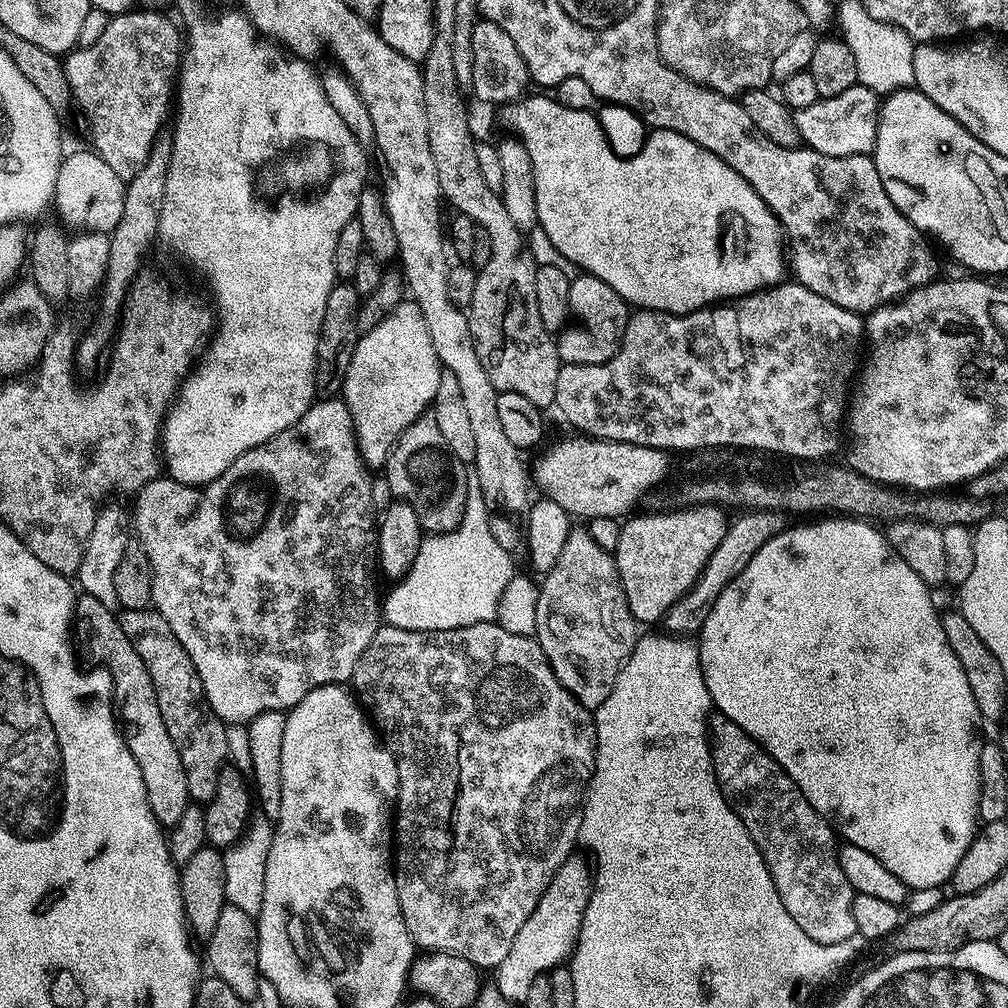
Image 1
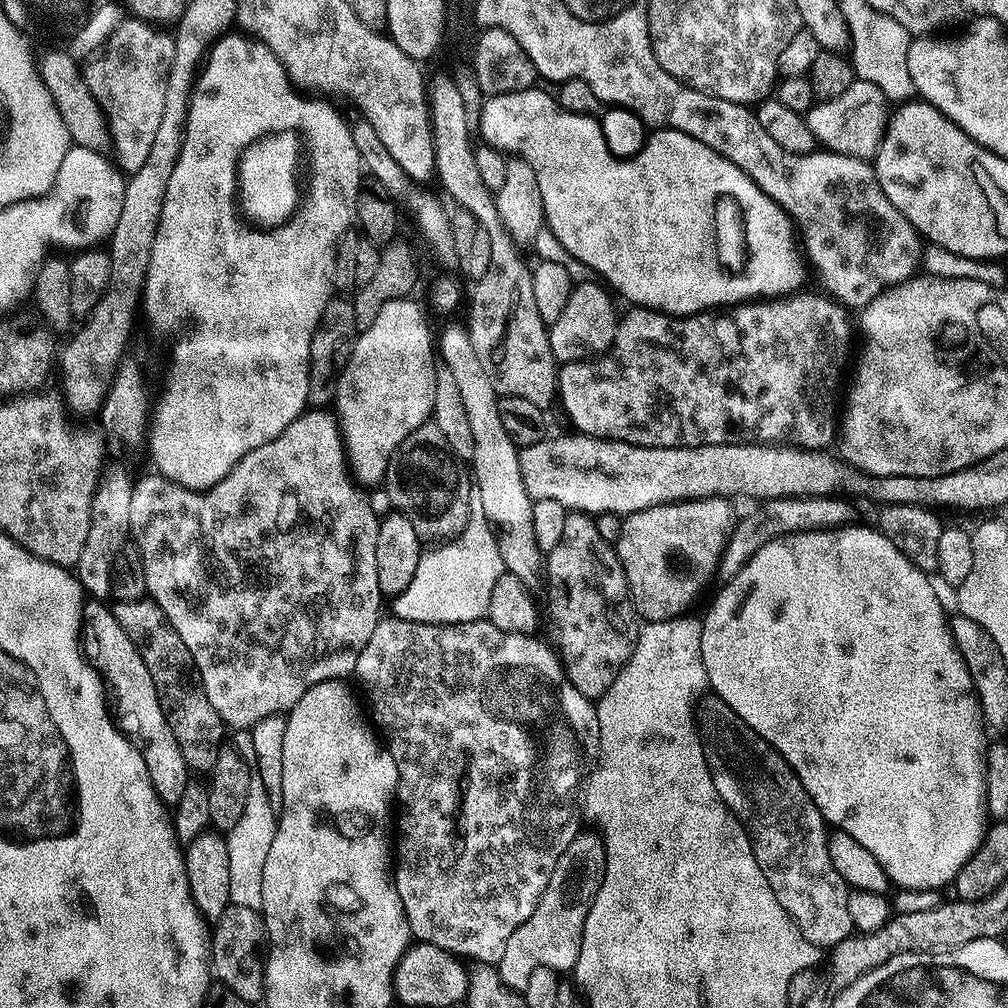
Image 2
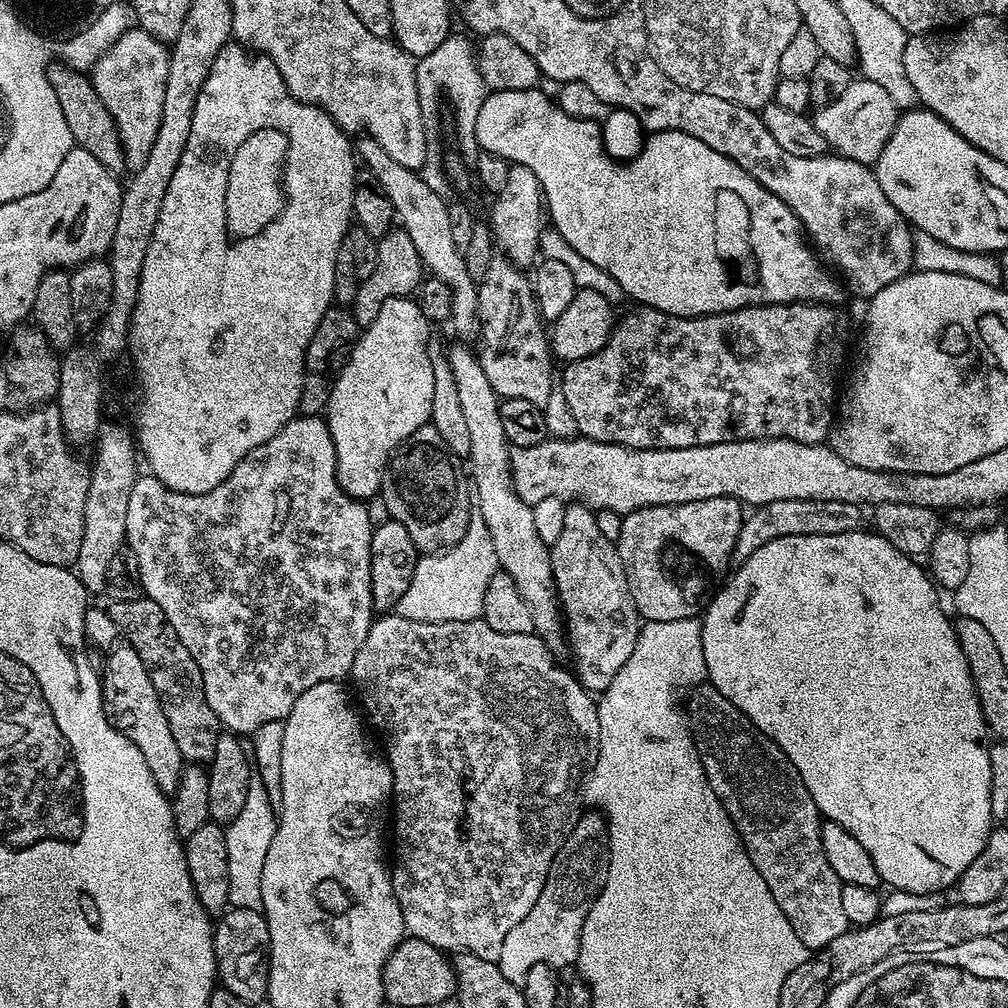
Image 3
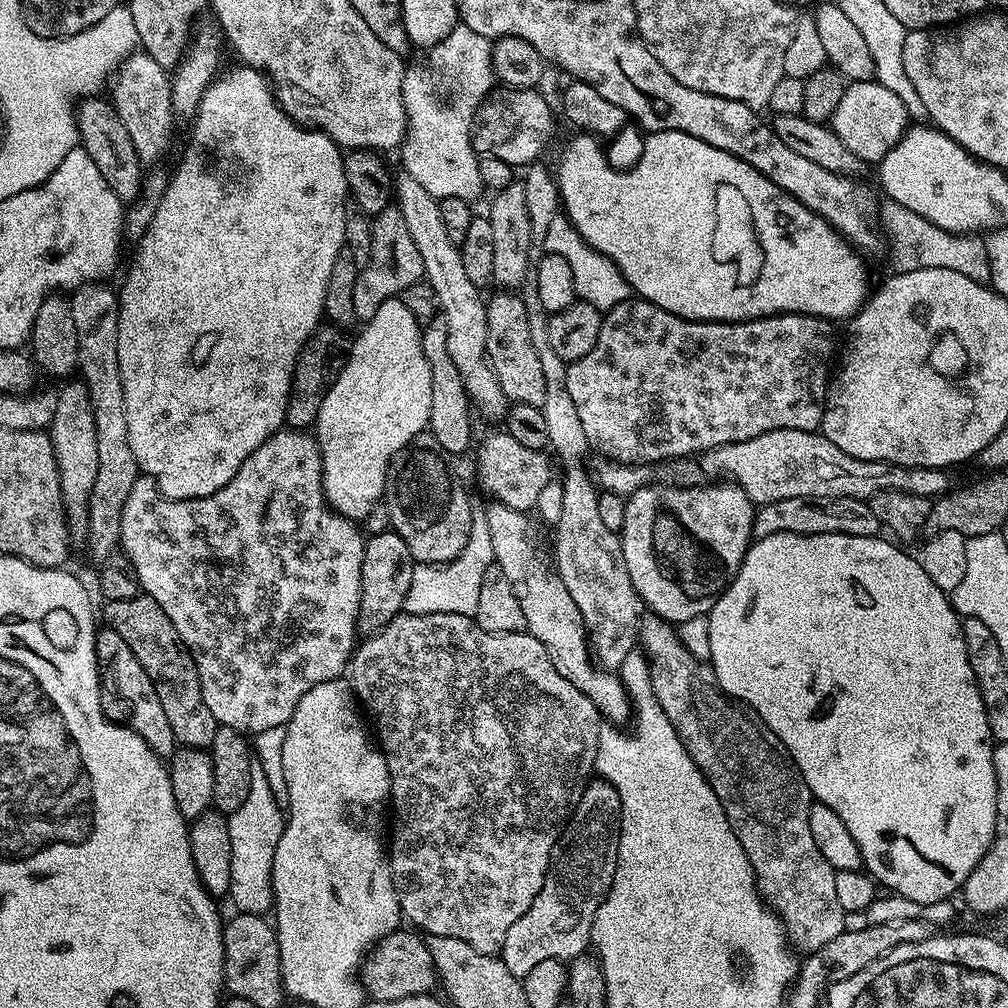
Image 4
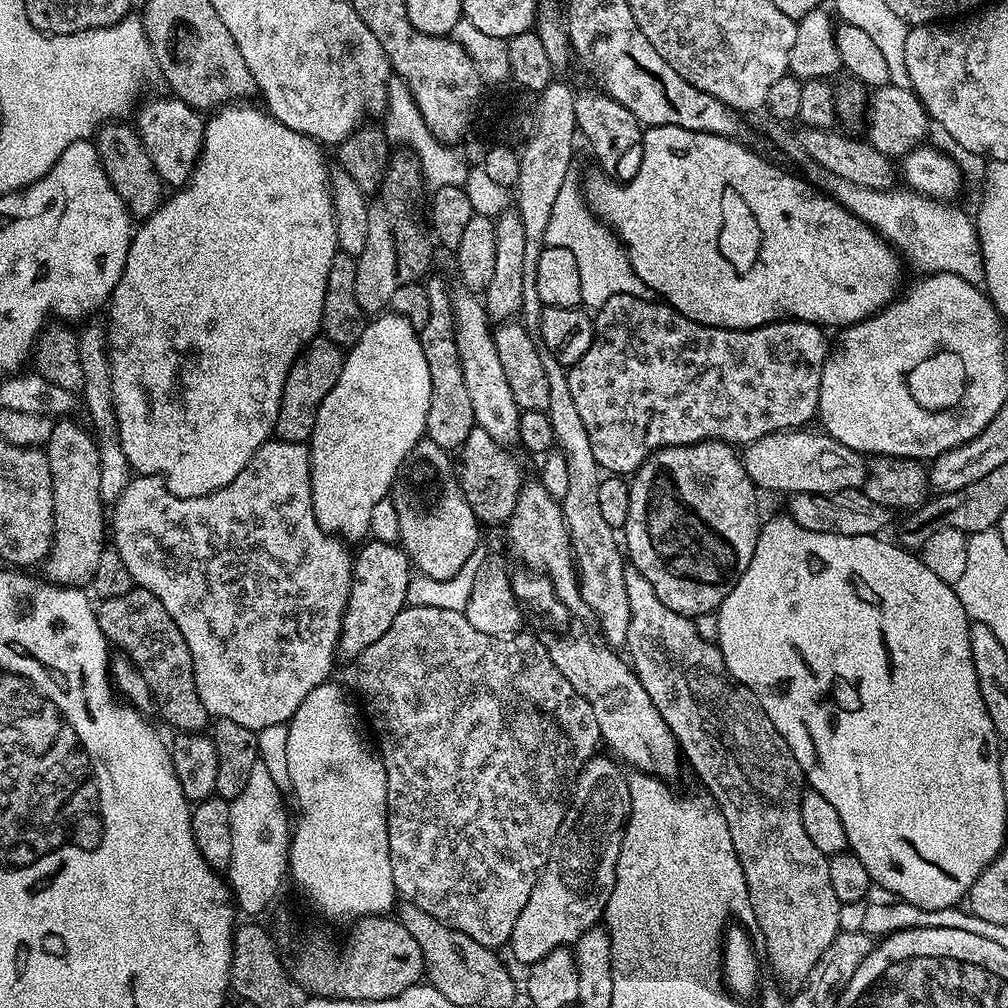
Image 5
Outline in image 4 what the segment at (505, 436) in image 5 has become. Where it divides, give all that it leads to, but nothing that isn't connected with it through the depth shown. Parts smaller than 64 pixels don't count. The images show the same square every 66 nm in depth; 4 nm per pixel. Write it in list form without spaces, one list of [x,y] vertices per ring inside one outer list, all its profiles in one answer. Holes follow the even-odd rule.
[[[401,171],[394,180],[394,204],[400,209],[402,219],[410,230],[410,238],[414,238],[414,246],[418,246],[418,254],[422,254],[424,267],[423,279],[436,292],[436,303],[439,315],[446,322],[446,346],[450,346],[450,358],[454,358],[454,366],[462,374],[462,382],[466,386],[469,399],[488,420],[505,419],[510,401],[502,394],[502,386],[498,386],[498,378],[494,374],[486,350],[486,296],[481,285],[470,282],[466,269],[462,267],[462,254],[454,242],[450,242],[450,234],[446,234],[446,226],[442,222],[440,200],[431,197],[425,187],[418,184],[410,173]]]

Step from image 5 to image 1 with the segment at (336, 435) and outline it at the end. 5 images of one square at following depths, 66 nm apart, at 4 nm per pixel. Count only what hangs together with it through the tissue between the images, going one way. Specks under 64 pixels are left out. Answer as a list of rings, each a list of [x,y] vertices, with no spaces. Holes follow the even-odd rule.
[[[414,302],[397,304],[374,330],[361,335],[350,358],[350,370],[344,375],[342,399],[352,415],[360,456],[369,469],[383,469],[406,426],[429,411],[432,399],[438,394],[441,371],[438,354],[434,354],[434,342],[430,342],[430,330],[426,330],[426,318],[422,318],[422,310]]]

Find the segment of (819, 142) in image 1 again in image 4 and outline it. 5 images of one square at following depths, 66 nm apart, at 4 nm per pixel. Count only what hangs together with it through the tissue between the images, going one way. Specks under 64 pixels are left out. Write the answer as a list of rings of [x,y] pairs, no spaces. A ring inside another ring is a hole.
[[[875,79],[849,83],[842,94],[842,102],[838,102],[838,110],[834,110],[830,126],[838,138],[842,138],[842,146],[865,165],[879,165],[890,150],[903,138],[910,127],[910,117],[902,98],[898,98],[886,86],[876,83]]]

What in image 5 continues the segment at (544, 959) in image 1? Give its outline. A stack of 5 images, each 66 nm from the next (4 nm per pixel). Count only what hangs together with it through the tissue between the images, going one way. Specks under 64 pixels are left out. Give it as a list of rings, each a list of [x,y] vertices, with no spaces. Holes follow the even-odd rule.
[[[600,759],[588,760],[580,772],[580,777],[576,779],[574,796],[584,796],[586,802],[578,802],[575,798],[569,801],[567,814],[562,818],[562,826],[558,826],[558,834],[550,846],[546,866],[540,871],[540,877],[528,896],[526,906],[522,906],[522,914],[518,914],[518,922],[514,922],[510,949],[512,948],[513,958],[524,964],[523,966],[531,966],[549,956],[551,952],[559,952],[576,945],[588,930],[601,923],[610,902],[610,894],[614,894],[615,870],[620,852],[620,844],[614,840],[624,838],[624,826],[629,810],[628,780],[611,764],[611,759]]]

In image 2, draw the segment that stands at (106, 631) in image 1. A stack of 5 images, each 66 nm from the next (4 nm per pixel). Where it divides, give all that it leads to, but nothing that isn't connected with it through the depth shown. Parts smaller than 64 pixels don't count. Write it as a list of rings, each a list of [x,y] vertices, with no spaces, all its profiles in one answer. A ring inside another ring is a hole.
[[[89,599],[80,611],[79,641],[88,663],[100,673],[106,685],[116,727],[138,750],[138,754],[142,754],[142,762],[146,762],[146,774],[150,774],[157,799],[161,805],[176,806],[190,790],[190,770],[186,766],[186,758],[182,758],[182,750],[178,750],[170,722],[166,722],[166,714],[162,714],[162,702],[158,698],[154,678],[150,678],[150,670],[146,670],[146,662],[142,662],[142,654],[138,654],[134,642],[130,642],[126,630],[122,630],[118,618],[114,618],[111,607],[103,599]]]

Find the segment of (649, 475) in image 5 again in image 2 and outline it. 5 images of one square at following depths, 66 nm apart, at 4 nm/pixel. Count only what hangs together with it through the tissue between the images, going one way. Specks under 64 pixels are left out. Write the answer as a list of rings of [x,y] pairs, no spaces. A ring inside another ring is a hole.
[[[724,498],[686,500],[674,504],[655,504],[653,508],[623,517],[622,534],[614,547],[626,574],[632,605],[636,607],[636,615],[641,621],[677,619],[707,586],[708,579],[717,571],[720,555],[732,537],[734,515],[728,504],[731,503]]]

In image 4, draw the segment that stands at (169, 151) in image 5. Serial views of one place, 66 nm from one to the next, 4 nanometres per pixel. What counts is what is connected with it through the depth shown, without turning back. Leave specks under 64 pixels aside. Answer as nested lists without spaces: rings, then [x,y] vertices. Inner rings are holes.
[[[137,50],[132,55],[119,61],[116,77],[112,80],[110,103],[115,108],[118,118],[130,133],[130,142],[138,154],[141,165],[152,166],[155,160],[164,156],[168,143],[172,140],[172,82],[169,73],[148,52]]]

